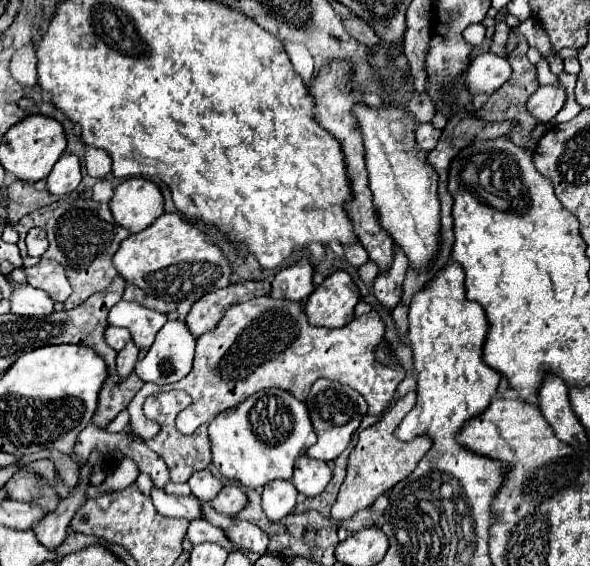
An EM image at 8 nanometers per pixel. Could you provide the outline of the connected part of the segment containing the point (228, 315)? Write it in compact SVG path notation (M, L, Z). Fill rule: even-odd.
M261 296L243 304L235 304L225 312L225 316L213 330L197 340L193 368L185 378L165 386L145 382L143 388L133 396L131 404L127 406L131 416L131 434L141 440L149 440L159 432L159 426L153 420L145 418L143 402L149 394L175 388L183 388L193 398L193 404L179 412L181 434L193 434L201 424L207 424L219 412L237 406L263 388L287 390L297 400L305 402L313 382L319 378L351 386L369 404L369 416L381 416L393 400L399 382L405 378L403 370L393 370L375 362L373 350L383 340L383 332L385 324L375 310L355 318L343 328L331 330L309 326L299 302L285 302Z

